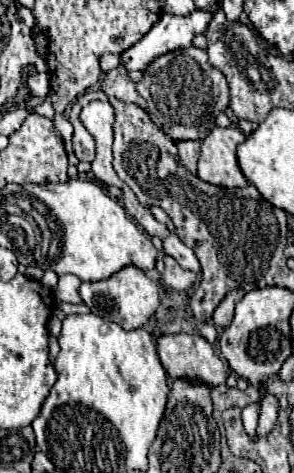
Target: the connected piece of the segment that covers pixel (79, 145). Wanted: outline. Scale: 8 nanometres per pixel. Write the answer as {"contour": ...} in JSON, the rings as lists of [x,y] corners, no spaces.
{"contour":[[[89,92],[85,96],[81,96],[75,104],[73,104],[73,110],[69,114],[69,120],[75,128],[75,134],[73,134],[73,150],[75,150],[75,155],[79,161],[85,161],[91,163],[94,160],[95,154],[95,140],[93,136],[83,128],[83,124],[79,122],[79,112],[83,108],[83,104],[87,102],[87,98],[99,98],[99,100],[105,100],[105,94],[99,92]]]}

